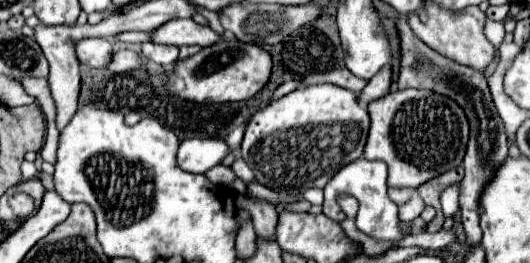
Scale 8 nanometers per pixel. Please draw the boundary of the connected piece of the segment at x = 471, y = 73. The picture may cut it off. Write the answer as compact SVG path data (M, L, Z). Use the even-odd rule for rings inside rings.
M400 16L396 20L396 32L400 38L400 74L398 74L398 88L424 88L432 90L444 96L450 96L456 104L460 104L468 116L470 122L470 140L468 140L468 150L464 156L464 180L460 184L460 212L462 212L462 224L466 230L466 244L476 244L480 242L480 222L478 222L478 208L476 200L480 198L480 188L484 188L484 180L492 176L496 170L496 164L508 156L508 142L506 142L506 130L504 122L498 116L486 76L474 68L460 66L454 60L438 54L430 46L426 46L418 36L408 26L408 20Z

